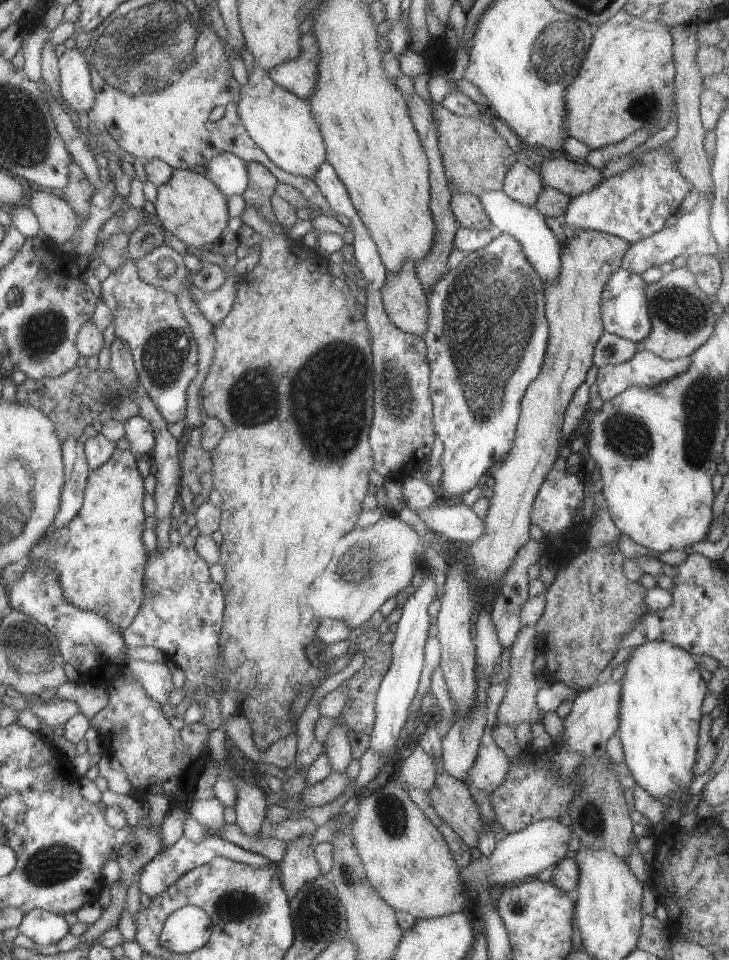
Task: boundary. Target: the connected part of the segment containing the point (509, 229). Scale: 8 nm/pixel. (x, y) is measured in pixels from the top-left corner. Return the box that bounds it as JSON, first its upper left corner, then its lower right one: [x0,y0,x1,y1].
[478,191,561,282]

